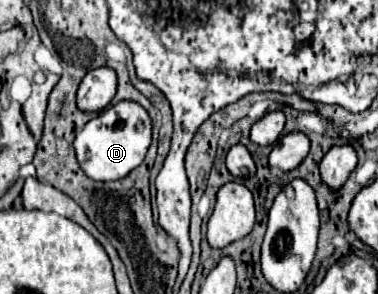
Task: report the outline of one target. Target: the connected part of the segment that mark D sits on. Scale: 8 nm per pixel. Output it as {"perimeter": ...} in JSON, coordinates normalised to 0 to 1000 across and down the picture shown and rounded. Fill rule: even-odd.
{"perimeter":[[[323,340],[317,354],[302,354],[275,381],[265,381],[201,456],[196,510],[212,571],[228,585],[233,605],[286,619],[286,612],[317,612],[344,578],[370,565],[370,551],[392,517],[397,476],[402,476],[402,415],[392,381],[349,340]],[[365,408],[381,415],[376,442],[360,442]]]}

